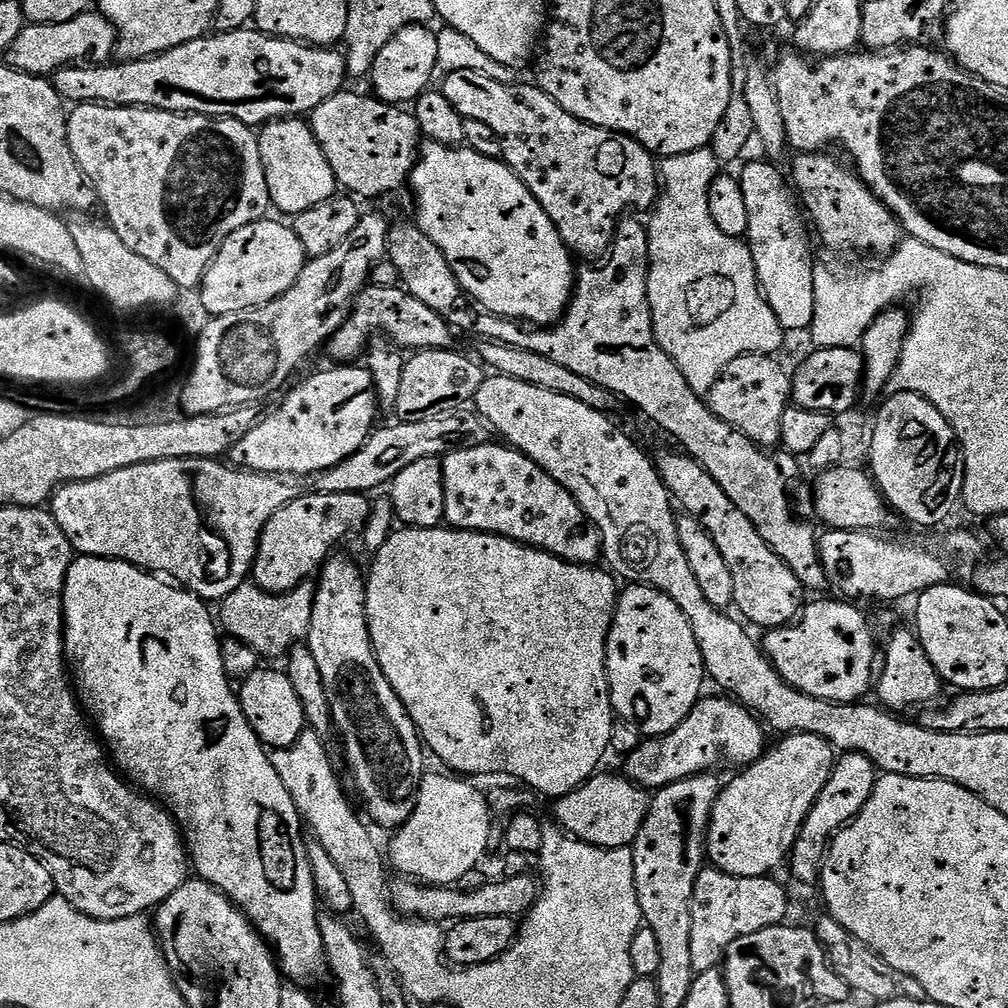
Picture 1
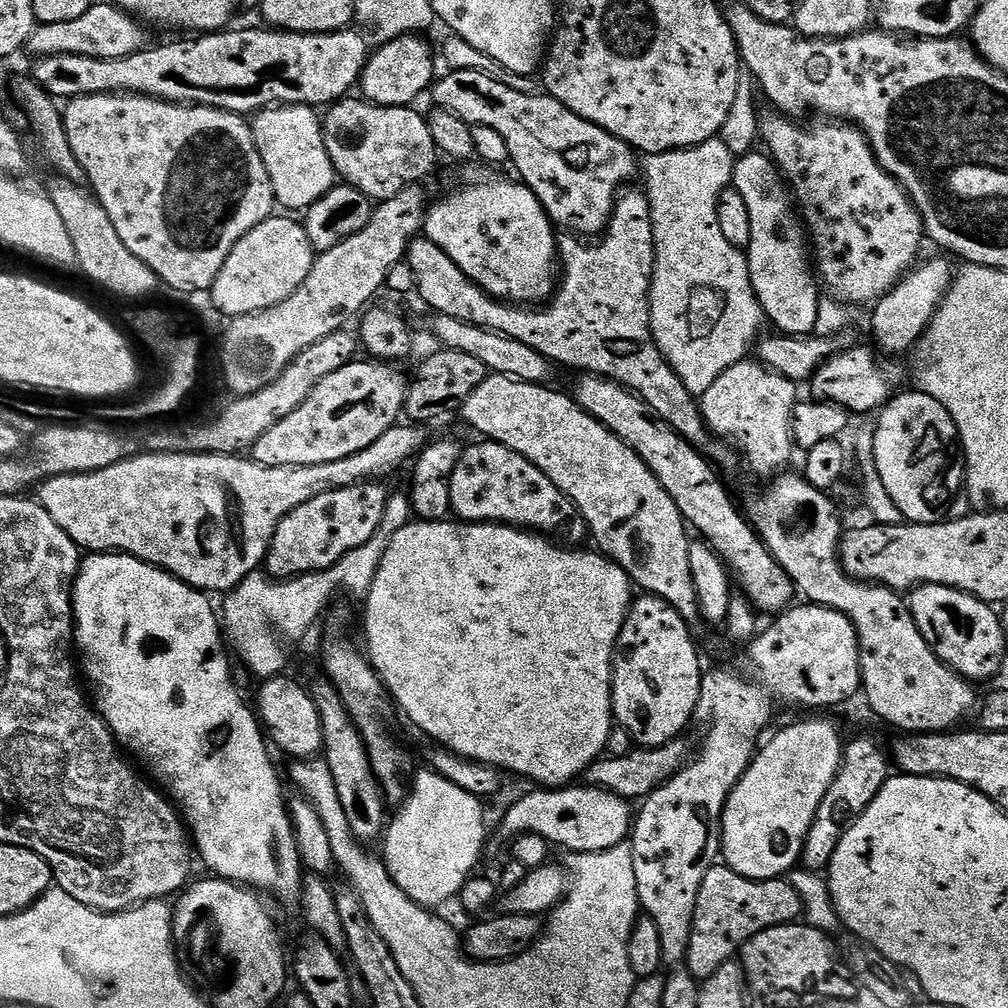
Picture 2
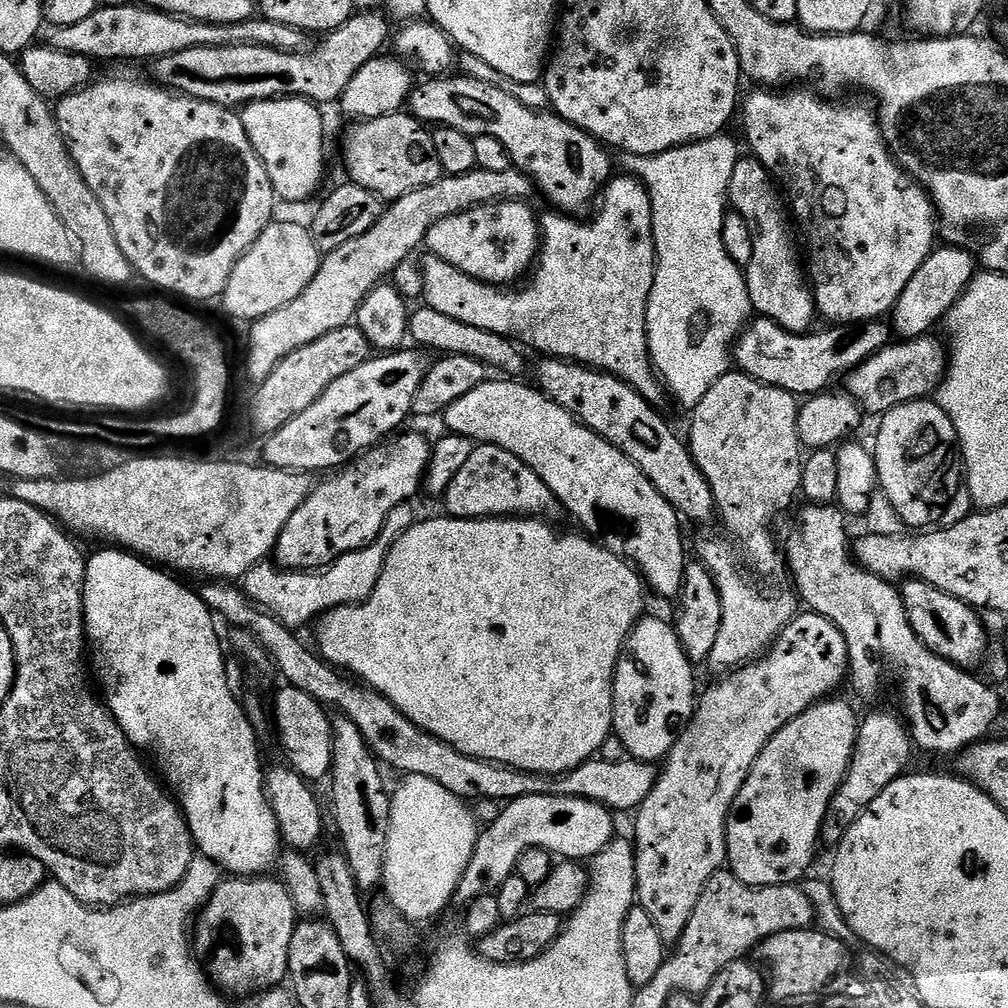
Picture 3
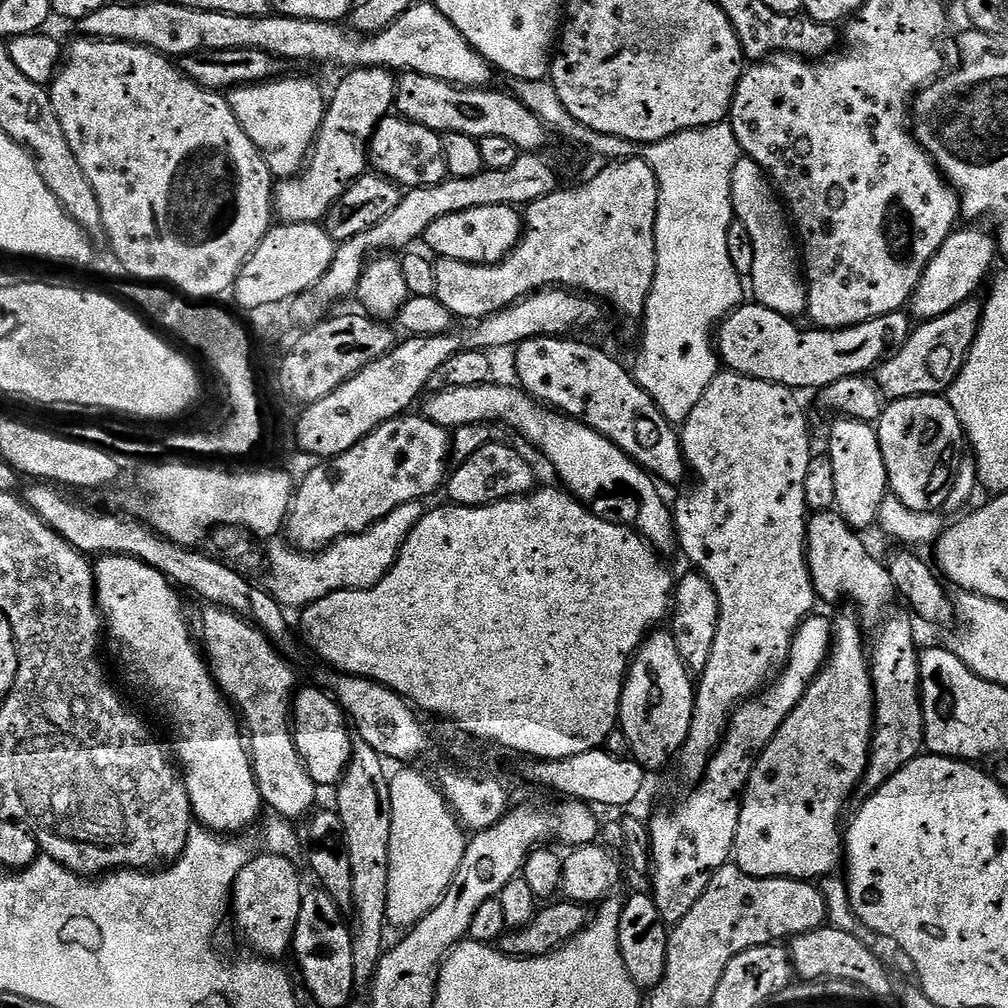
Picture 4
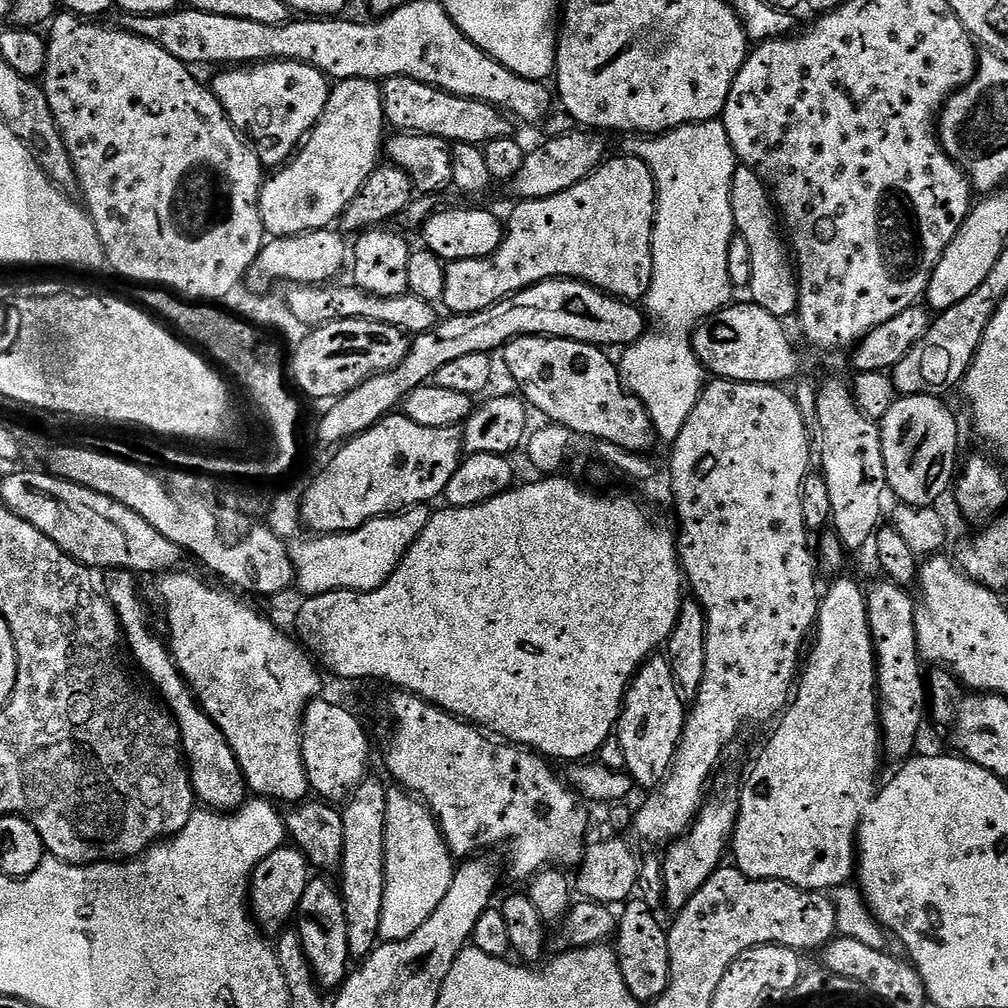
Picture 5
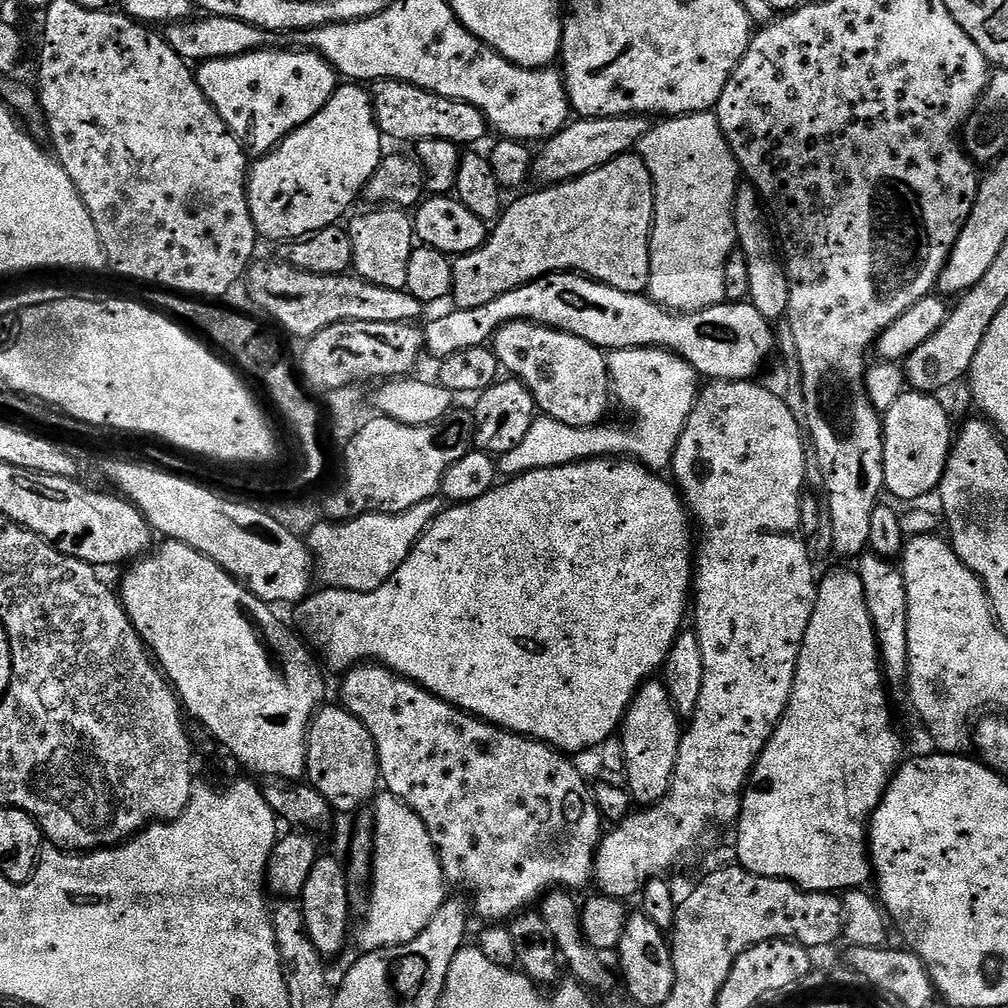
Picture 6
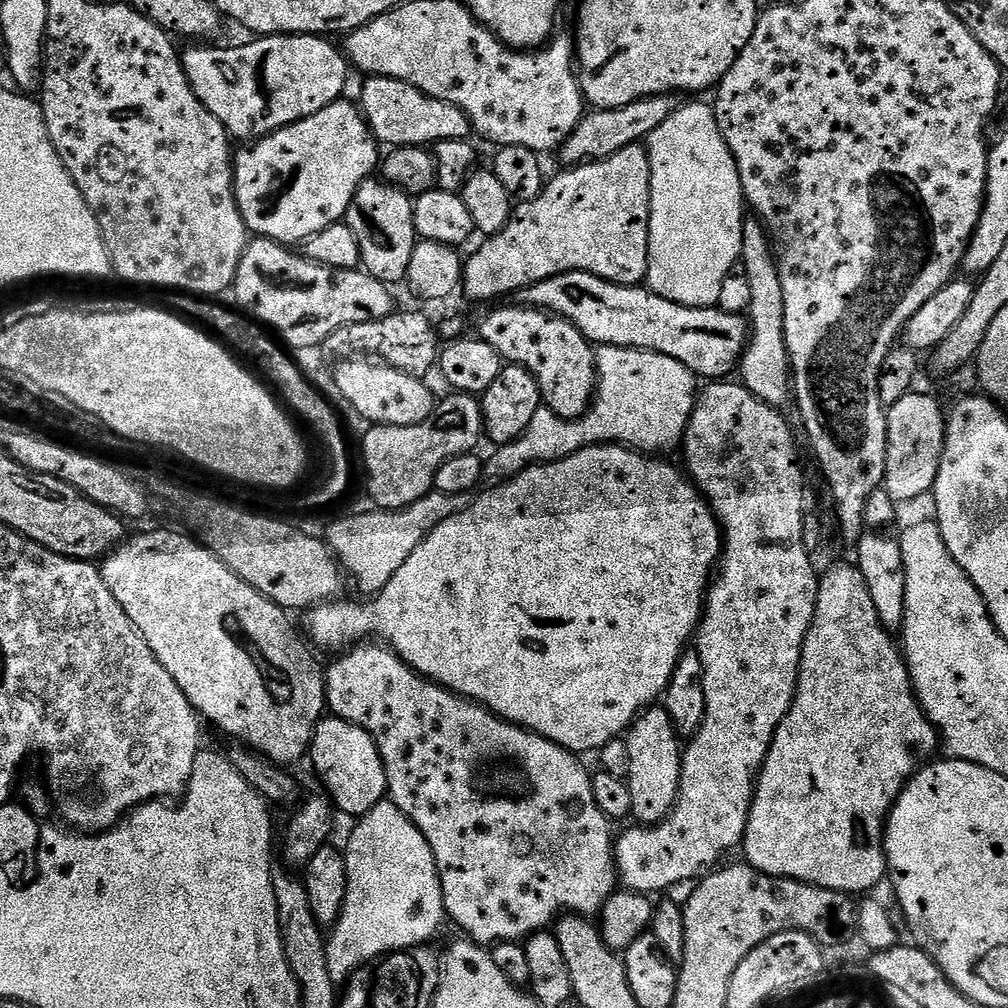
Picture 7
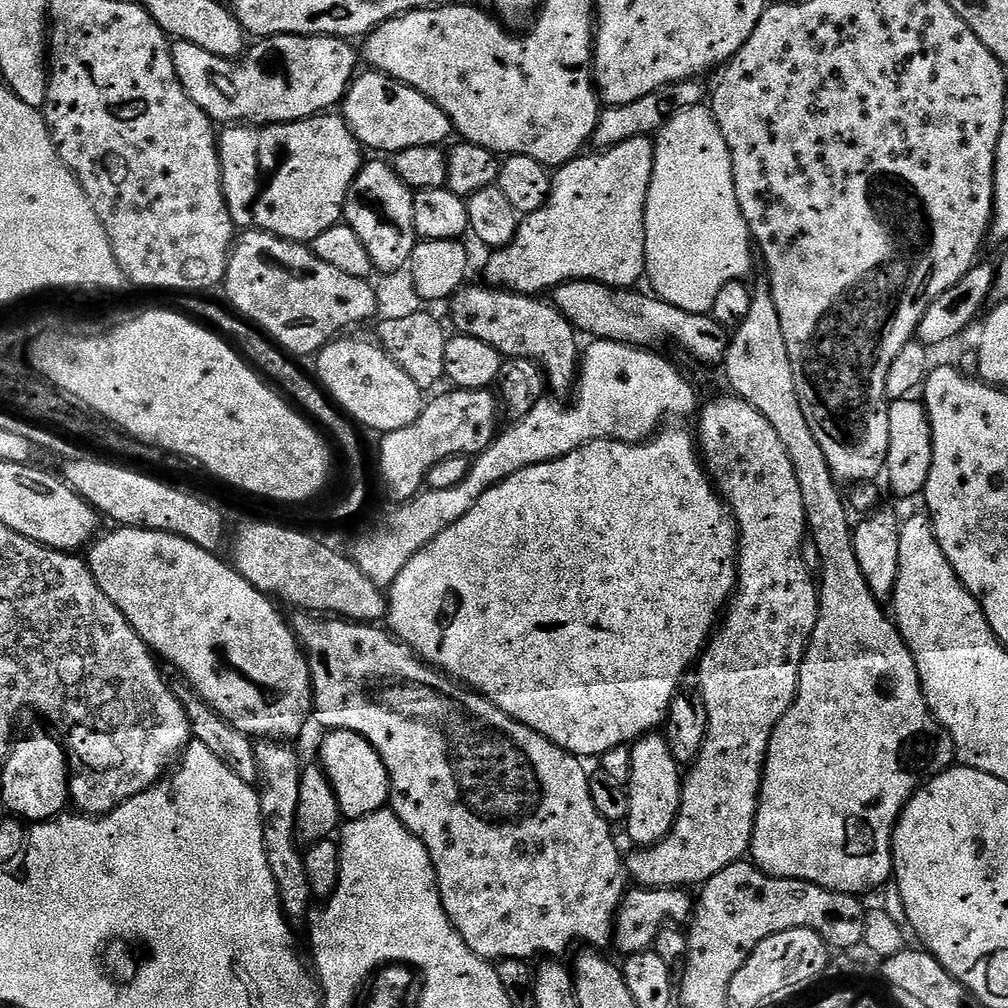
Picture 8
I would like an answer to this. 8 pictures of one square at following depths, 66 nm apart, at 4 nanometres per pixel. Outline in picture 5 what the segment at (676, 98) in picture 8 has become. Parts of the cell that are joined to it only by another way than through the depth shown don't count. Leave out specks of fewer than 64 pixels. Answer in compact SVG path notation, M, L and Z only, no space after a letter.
M575 130L561 136L548 136L545 144L529 151L522 162L522 170L514 174L510 188L517 201L550 198L554 194L562 194L562 190L570 190L570 186L578 186L591 176L601 164L605 163L603 135L592 130Z

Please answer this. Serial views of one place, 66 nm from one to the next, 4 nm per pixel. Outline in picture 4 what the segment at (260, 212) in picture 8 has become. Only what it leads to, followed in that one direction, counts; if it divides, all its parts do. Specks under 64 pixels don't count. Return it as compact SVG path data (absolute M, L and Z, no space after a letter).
M353 68L340 80L324 109L324 121L299 176L281 179L274 188L274 212L286 224L323 221L342 194L370 164L368 145L380 121L393 111L397 77L387 68Z

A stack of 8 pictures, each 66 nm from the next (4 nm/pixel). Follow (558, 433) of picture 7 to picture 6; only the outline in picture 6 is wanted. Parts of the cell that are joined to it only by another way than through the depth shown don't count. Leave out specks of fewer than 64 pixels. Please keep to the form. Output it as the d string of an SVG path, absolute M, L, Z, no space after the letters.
M618 348L608 356L608 374L618 404L637 416L632 429L615 428L609 422L594 428L565 428L562 422L540 414L526 438L499 457L499 471L511 478L521 472L578 464L581 460L620 457L631 458L657 474L671 469L672 455L696 404L696 371L682 357L663 348Z

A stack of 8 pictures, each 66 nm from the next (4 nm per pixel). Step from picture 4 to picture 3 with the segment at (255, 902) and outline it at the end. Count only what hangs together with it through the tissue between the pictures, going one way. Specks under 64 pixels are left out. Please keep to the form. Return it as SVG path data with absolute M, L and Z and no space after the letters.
M257 874L233 875L231 878L221 879L212 892L212 897L204 903L204 907L195 917L195 955L202 961L212 983L221 993L244 998L255 993L257 989L274 988L289 979L290 940L298 923L298 911L285 881L280 878L275 880L274 877L272 874Z

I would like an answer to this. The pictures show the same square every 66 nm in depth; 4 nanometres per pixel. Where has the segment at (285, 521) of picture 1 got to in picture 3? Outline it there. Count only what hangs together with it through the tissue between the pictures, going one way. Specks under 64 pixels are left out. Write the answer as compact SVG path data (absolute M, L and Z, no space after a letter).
M404 430L393 435L387 441L388 448L377 446L365 452L355 461L354 466L345 467L343 470L329 475L324 478L329 478L329 480L324 480L321 484L319 481L313 487L310 498L306 498L306 502L302 502L302 506L298 506L298 510L294 510L290 522L286 522L286 526L280 531L280 537L274 549L274 558L281 567L293 570L326 568L342 554L364 548L379 538L394 506L409 503L413 499L411 496L416 491L421 491L424 476L428 472L428 463L432 458L433 445L430 440L428 444L427 438L422 433L408 431Z

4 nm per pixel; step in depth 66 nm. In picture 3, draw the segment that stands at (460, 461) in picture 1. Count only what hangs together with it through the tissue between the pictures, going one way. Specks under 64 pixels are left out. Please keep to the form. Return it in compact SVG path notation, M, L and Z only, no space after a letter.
M477 443L470 458L454 474L447 492L442 497L447 515L465 516L473 520L479 516L528 516L529 514L548 514L558 501L552 495L550 486L522 458L510 450L502 450L497 444Z

